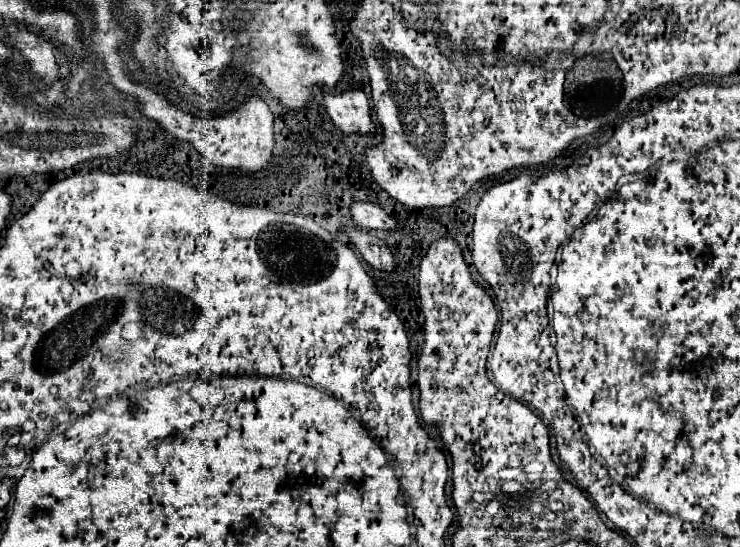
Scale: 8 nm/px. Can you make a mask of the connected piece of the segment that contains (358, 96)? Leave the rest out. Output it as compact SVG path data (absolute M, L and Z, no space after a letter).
M348 86L342 94L330 94L322 90L324 106L344 134L374 134L370 122L370 106L364 90L360 86Z

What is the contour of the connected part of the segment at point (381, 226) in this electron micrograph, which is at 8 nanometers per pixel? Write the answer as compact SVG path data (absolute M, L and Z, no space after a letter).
M354 200L350 204L350 212L352 212L352 218L358 226L362 226L364 230L392 230L396 228L396 222L376 204L370 204L370 202L362 202L362 200Z

